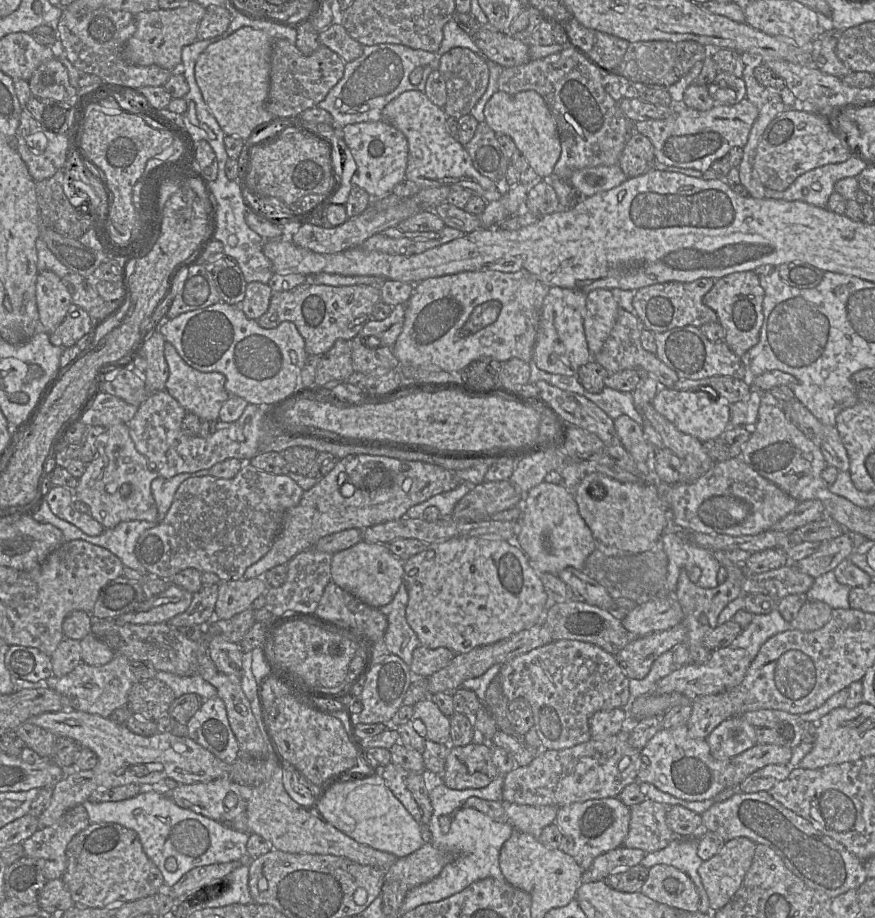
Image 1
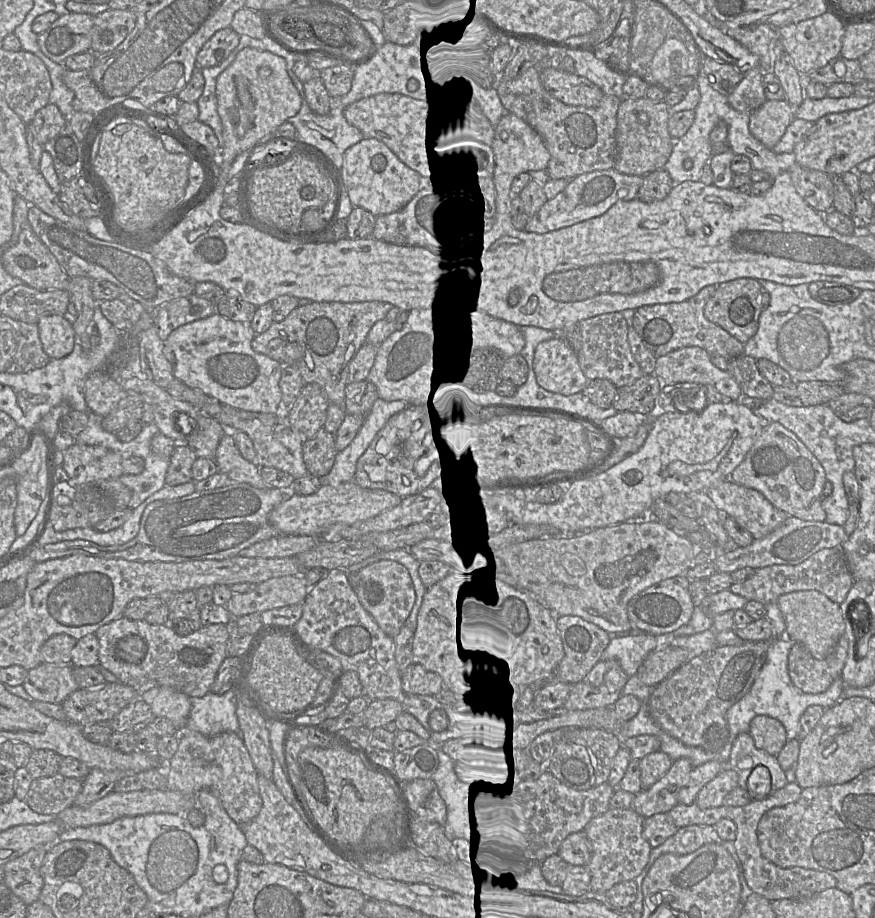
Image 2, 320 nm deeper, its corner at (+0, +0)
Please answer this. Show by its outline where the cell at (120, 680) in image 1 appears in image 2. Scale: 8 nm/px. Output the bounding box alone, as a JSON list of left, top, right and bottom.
[22,663,79,704]

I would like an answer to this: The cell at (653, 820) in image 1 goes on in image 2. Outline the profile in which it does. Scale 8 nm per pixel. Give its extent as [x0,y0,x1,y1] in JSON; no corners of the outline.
[584,808,652,894]

